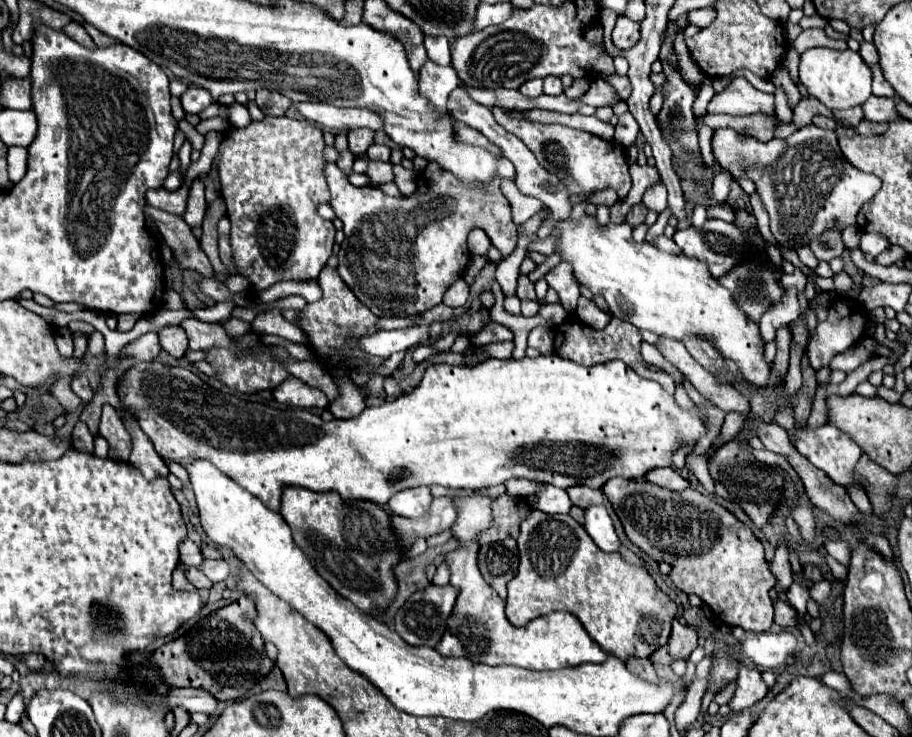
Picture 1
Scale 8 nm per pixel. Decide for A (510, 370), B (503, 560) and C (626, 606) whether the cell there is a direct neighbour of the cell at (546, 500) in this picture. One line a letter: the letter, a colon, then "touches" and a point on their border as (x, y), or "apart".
A: touches (554, 486)
B: apart
C: touches (549, 512)

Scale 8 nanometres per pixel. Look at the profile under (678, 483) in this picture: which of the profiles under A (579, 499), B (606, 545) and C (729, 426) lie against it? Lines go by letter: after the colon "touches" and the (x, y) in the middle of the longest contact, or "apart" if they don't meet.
A: apart
B: apart
C: apart

